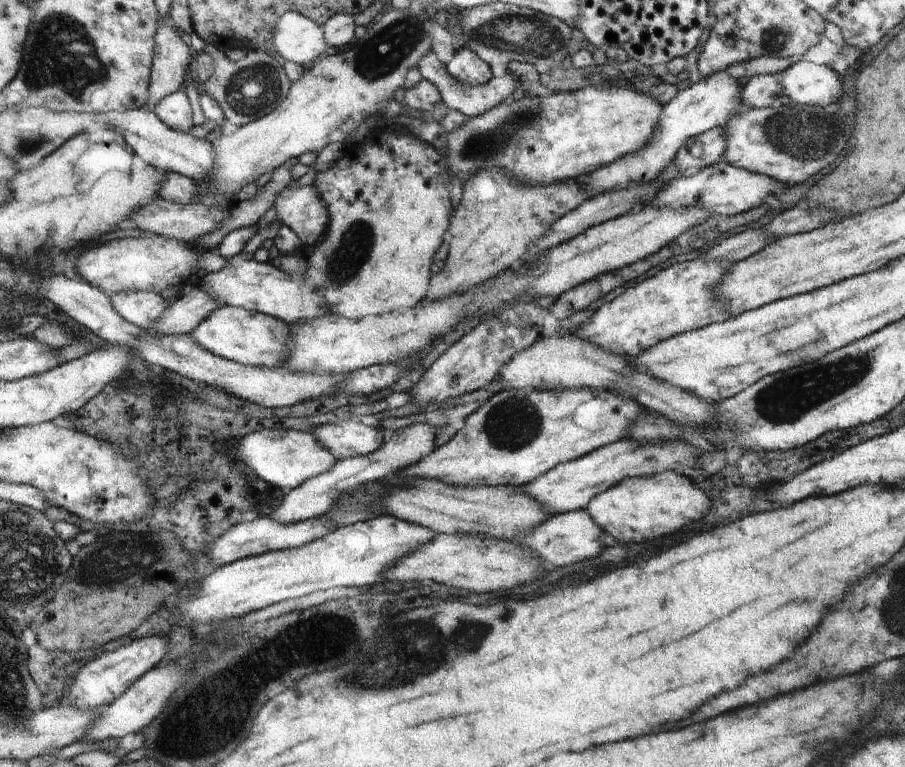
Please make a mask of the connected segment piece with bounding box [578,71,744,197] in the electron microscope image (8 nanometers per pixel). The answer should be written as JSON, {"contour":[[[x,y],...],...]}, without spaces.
{"contour":[[[718,71],[710,76],[702,77],[702,80],[679,91],[670,102],[667,102],[659,120],[657,136],[653,137],[648,147],[644,147],[642,151],[634,155],[626,155],[622,159],[615,160],[614,163],[600,167],[588,175],[579,176],[578,180],[584,183],[595,197],[606,191],[625,189],[636,183],[647,183],[657,179],[688,138],[716,127],[724,127],[732,117],[739,114],[744,108],[741,95],[743,88],[742,82],[736,80],[728,71]]]}

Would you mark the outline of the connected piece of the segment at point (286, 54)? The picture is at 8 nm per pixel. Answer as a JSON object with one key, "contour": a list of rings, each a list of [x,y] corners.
{"contour":[[[288,11],[279,20],[275,27],[274,36],[275,51],[288,62],[293,62],[304,66],[318,58],[320,54],[326,52],[329,44],[327,43],[323,27],[316,24],[308,17],[298,14],[296,11]]]}

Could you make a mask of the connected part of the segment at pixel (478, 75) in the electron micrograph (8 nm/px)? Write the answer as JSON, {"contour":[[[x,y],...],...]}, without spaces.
{"contour":[[[460,48],[445,67],[463,85],[483,85],[493,77],[487,61],[470,49]]]}

